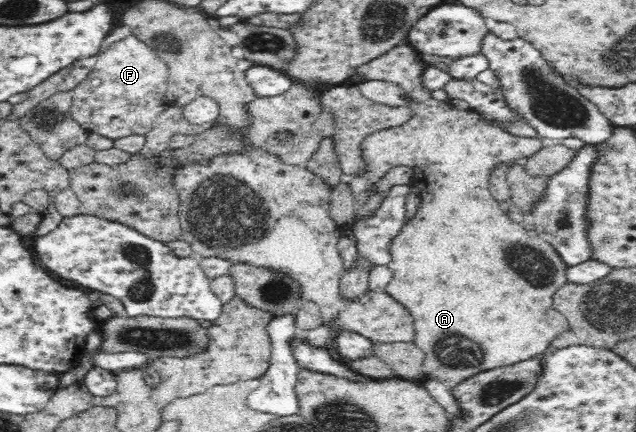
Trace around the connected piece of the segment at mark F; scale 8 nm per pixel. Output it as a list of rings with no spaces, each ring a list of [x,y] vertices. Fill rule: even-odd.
[[[127,36],[108,45],[99,52],[94,69],[73,90],[69,115],[89,133],[100,134],[112,141],[134,134],[146,135],[154,126],[159,115],[175,105],[175,95],[168,89],[169,74],[166,62],[139,38]]]

